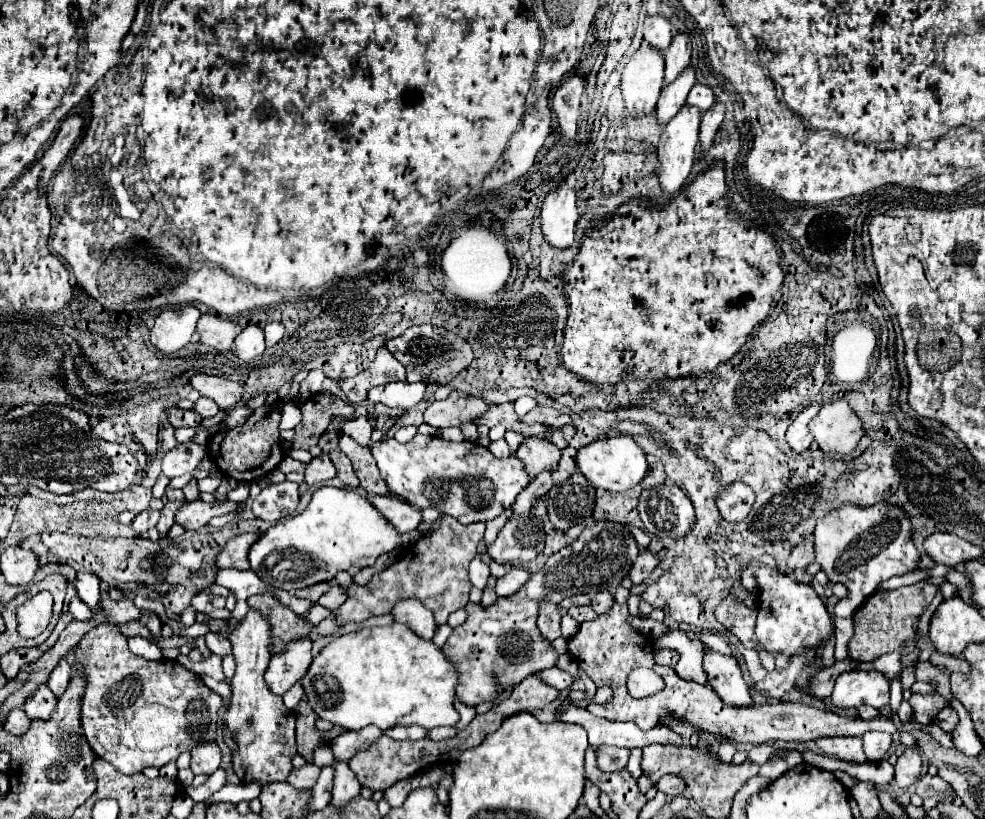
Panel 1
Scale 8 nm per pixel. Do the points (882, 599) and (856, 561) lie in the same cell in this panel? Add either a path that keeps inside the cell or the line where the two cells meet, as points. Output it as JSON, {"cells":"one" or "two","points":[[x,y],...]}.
{"cells":"two","points":[[852,618],[853,614],[855,614],[855,612],[857,612],[857,610],[867,601],[867,598],[869,598],[869,596],[872,596],[878,589]]}

